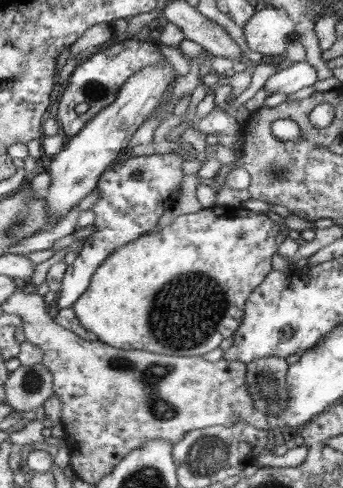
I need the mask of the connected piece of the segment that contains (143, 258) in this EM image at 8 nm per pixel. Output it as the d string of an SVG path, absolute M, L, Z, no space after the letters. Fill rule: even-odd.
M214 206L208 209L200 209L197 212L177 216L173 224L161 230L151 231L135 241L131 241L107 257L103 264L99 265L97 272L91 277L90 288L83 292L82 296L75 301L72 306L77 319L85 330L90 330L98 335L98 340L114 346L118 349L139 349L147 352L166 354L176 357L196 357L219 350L227 338L233 338L239 325L242 324L242 318L245 316L247 300L250 300L251 293L255 292L264 280L270 270L275 270L275 259L279 259L279 234L285 234L286 229L279 226L264 213L257 213L243 206L225 207Z

